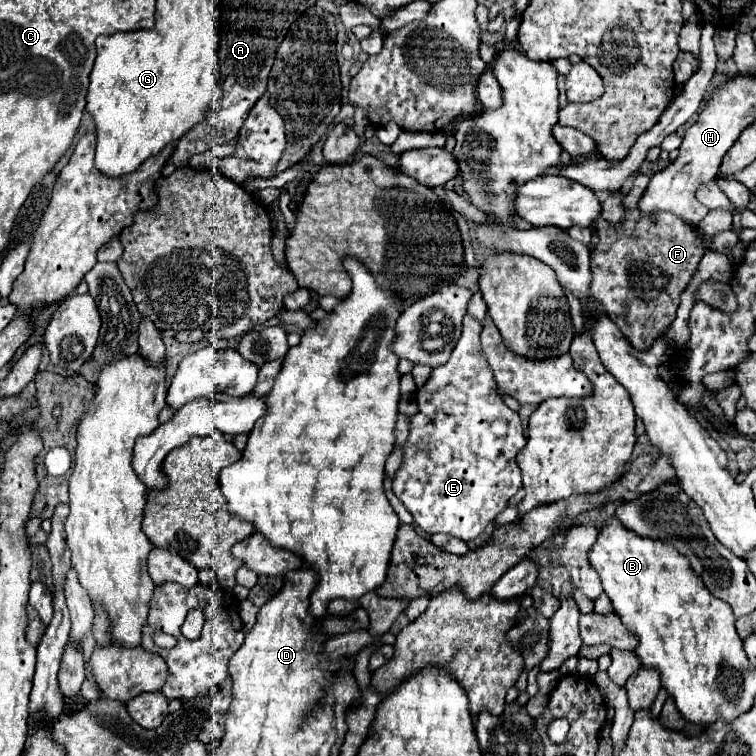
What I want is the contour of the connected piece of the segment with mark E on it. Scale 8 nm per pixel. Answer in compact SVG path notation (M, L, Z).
M464 316L462 336L450 360L434 368L426 384L416 390L418 412L410 416L408 440L402 448L402 466L392 480L394 494L426 534L432 536L444 532L464 542L478 538L480 532L492 524L498 512L506 508L510 496L522 488L516 454L526 444L520 416L512 412L496 392L494 374L482 352L480 332L482 324L470 316Z

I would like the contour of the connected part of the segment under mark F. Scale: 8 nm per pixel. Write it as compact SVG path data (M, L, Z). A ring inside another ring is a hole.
M648 176L634 178L630 194L622 200L626 204L626 218L620 226L610 226L602 218L594 222L596 244L592 250L590 292L636 350L648 350L670 326L676 316L680 294L694 276L704 248L710 244L714 250L730 254L738 242L738 234L734 230L706 238L698 228L678 222L674 214L658 214L658 218L652 220L642 216L638 210L638 198L642 196L642 190L646 190L648 180Z

